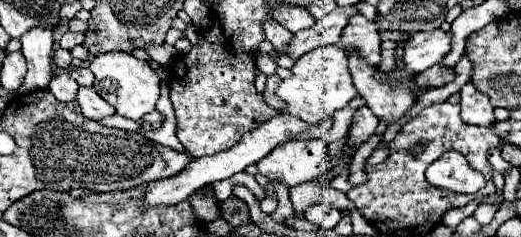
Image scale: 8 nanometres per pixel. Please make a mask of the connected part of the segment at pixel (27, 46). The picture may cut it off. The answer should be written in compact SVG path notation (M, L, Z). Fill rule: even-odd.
M34 27L20 37L20 43L22 43L22 53L28 61L28 73L18 93L30 93L30 91L48 87L50 77L52 77L50 73L52 43L54 43L52 31L44 27Z

